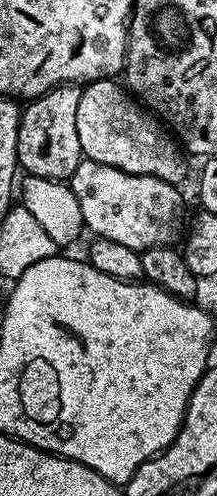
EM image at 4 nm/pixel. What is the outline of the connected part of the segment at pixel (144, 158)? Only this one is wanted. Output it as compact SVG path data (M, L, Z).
M112 78L94 80L81 89L77 109L81 155L100 165L114 166L124 173L156 177L167 184L183 185L188 174L183 149L173 137L166 136L163 125L118 83Z

